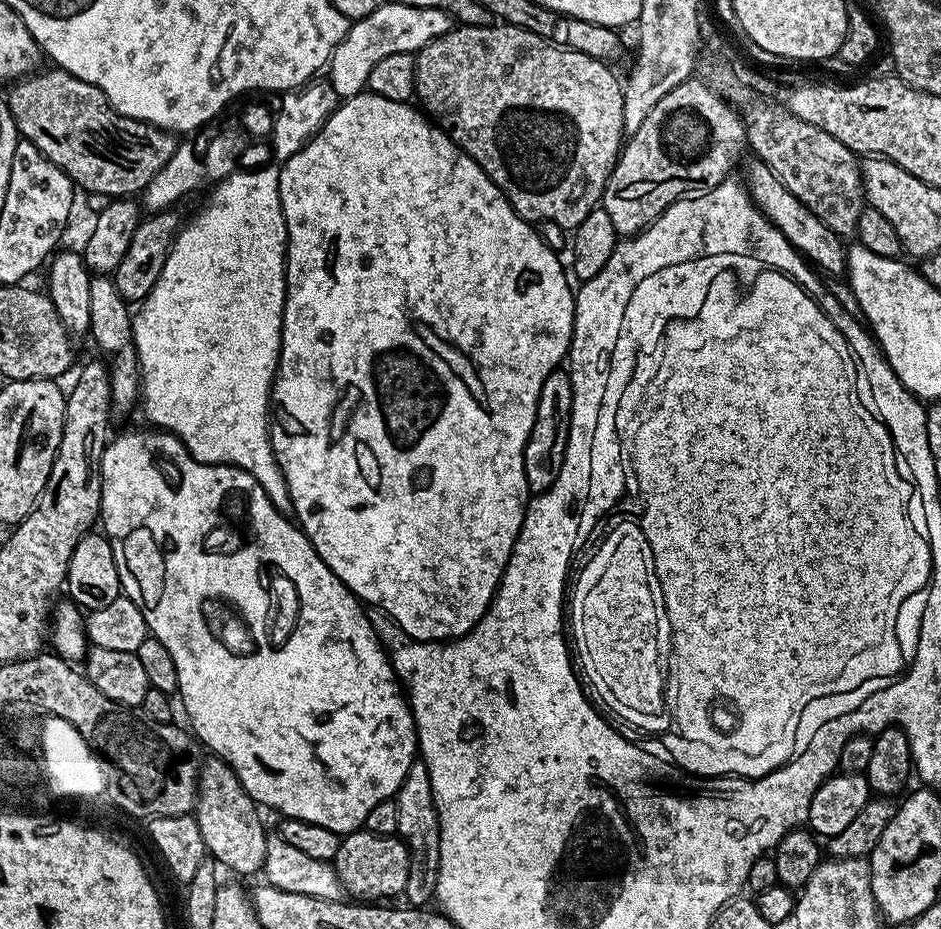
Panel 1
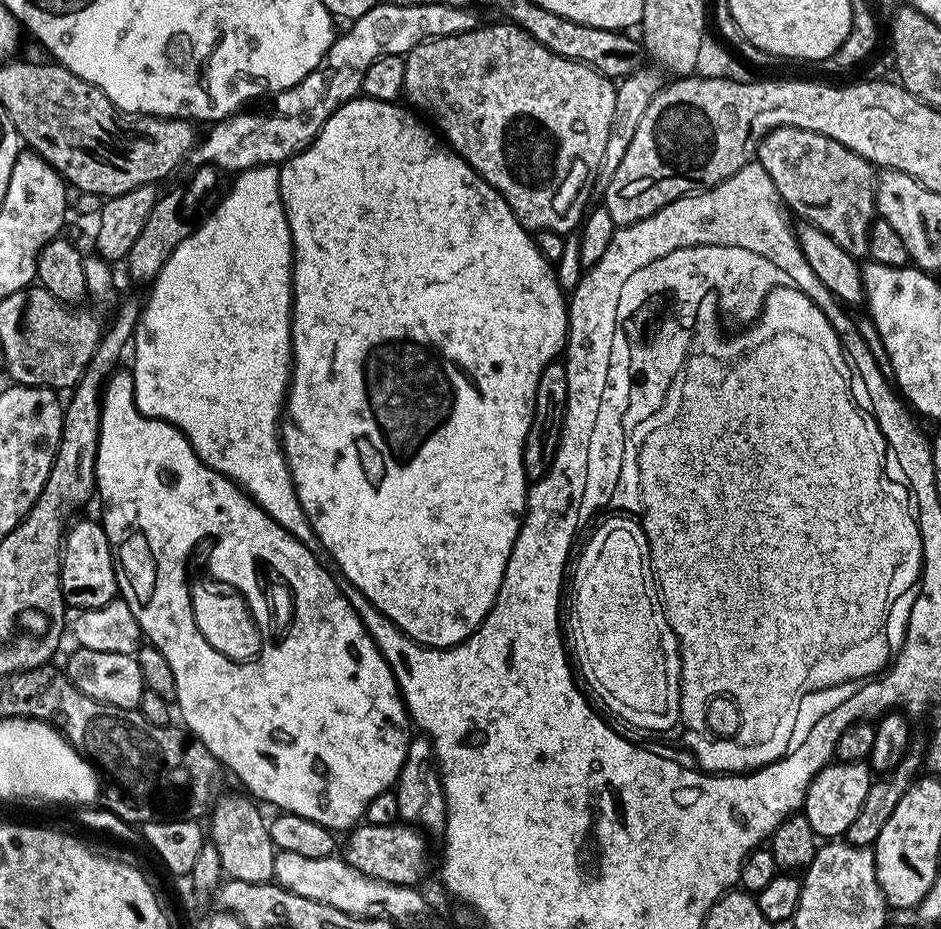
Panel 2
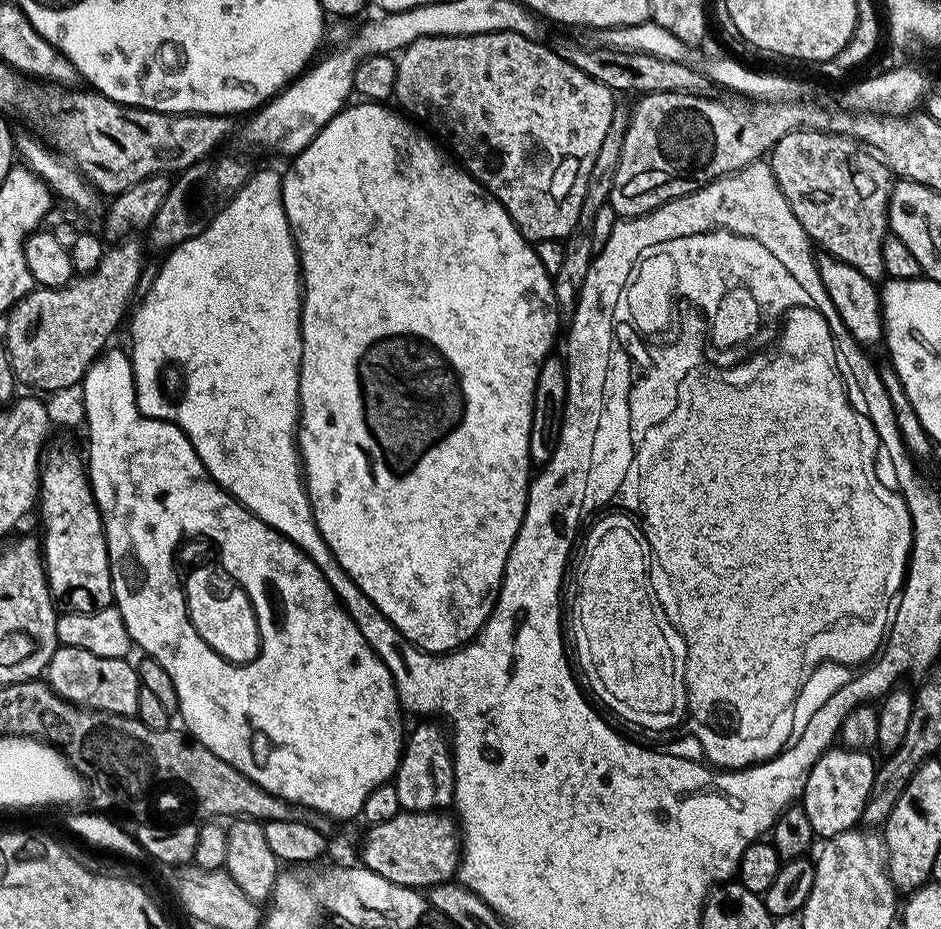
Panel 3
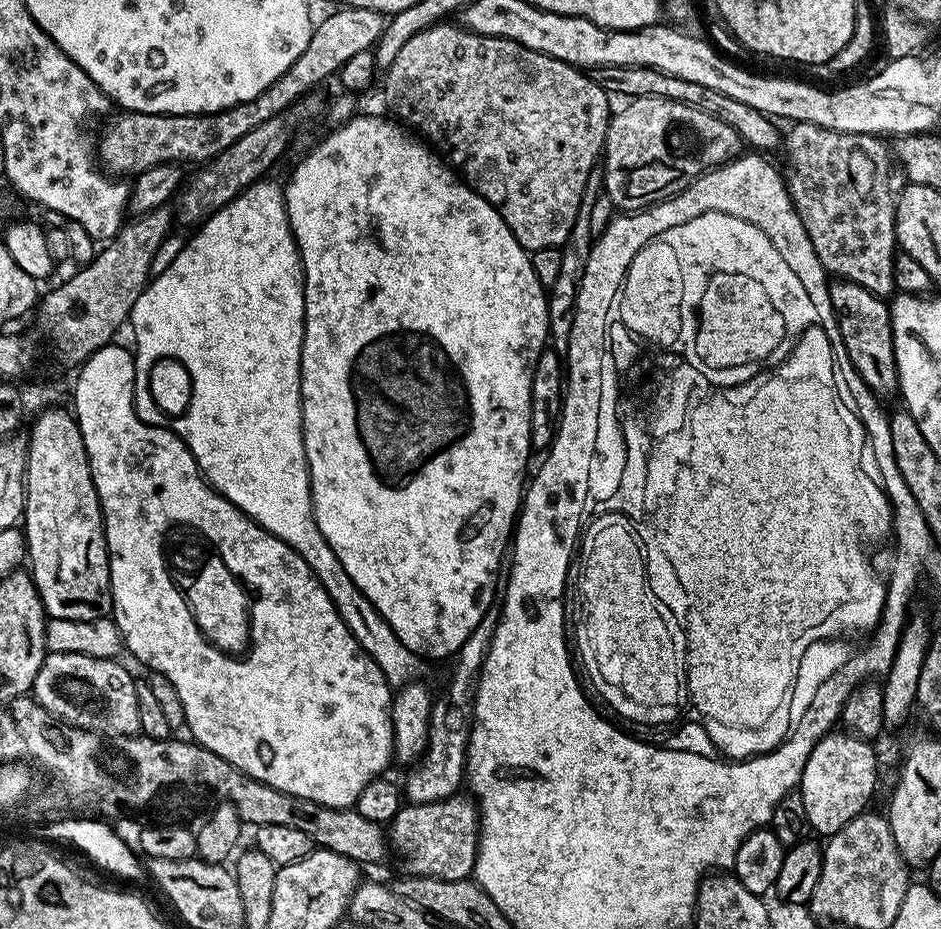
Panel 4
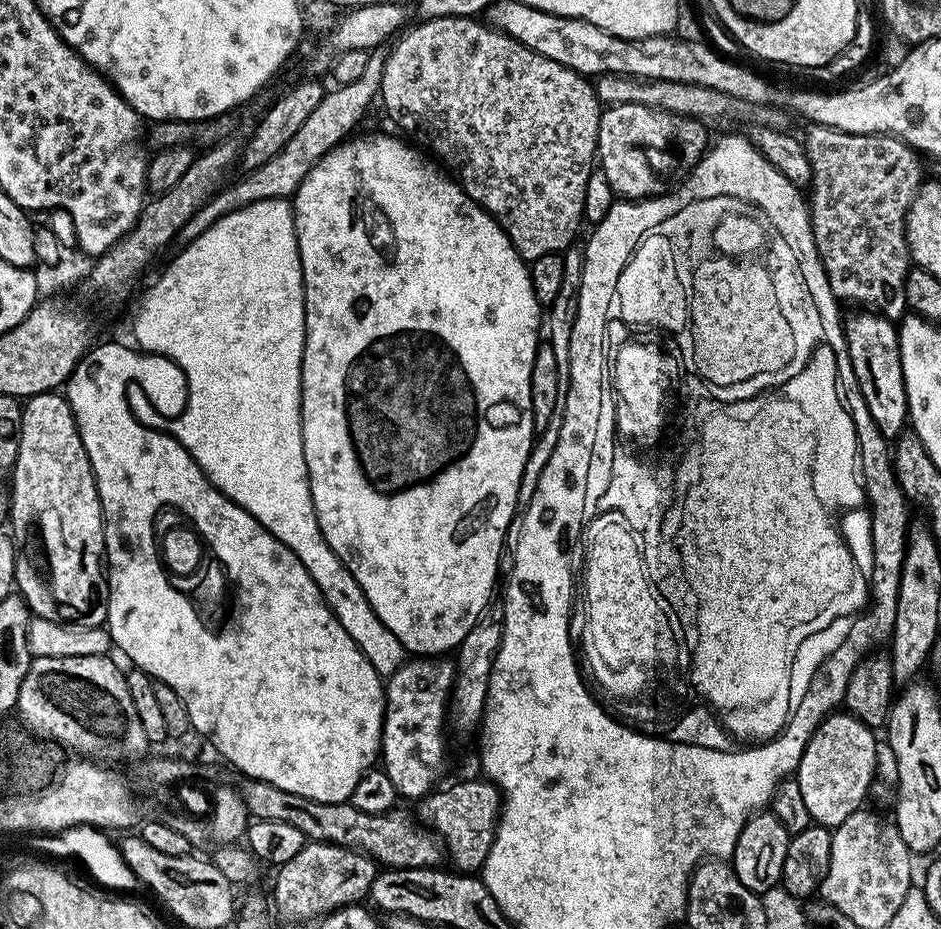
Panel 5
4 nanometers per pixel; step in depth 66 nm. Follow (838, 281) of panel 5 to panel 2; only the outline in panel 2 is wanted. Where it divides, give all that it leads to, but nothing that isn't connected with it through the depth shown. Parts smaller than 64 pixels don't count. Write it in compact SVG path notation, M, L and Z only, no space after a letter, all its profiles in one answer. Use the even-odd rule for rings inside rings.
M776 128L766 133L756 147L755 159L766 170L766 174L770 174L770 182L774 182L781 201L793 213L796 211L803 223L818 226L822 234L830 234L830 238L834 238L834 242L838 242L838 246L842 246L846 254L857 258L868 256L870 226L878 216L876 211L878 172L869 160L854 154L854 150L834 142L834 138L826 138L822 134L801 128Z

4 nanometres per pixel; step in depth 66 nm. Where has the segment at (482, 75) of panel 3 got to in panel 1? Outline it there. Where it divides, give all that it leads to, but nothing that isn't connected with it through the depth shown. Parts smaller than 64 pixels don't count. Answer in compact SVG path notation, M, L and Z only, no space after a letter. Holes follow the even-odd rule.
M493 22L483 26L453 26L442 38L427 44L415 53L416 57L416 95L415 99L422 105L423 111L440 127L450 139L470 158L482 166L482 170L504 191L504 197L510 201L513 210L529 222L549 220L556 222L565 230L574 230L601 203L604 184L612 173L616 159L619 158L626 135L623 130L623 87L621 77L611 72L603 60L595 60L586 54L578 54L569 48L559 48L556 44L530 34L518 26Z

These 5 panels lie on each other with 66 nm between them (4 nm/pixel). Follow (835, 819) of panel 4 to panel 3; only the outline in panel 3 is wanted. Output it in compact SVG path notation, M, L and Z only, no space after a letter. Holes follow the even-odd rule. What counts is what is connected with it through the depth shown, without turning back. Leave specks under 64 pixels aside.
M833 746L820 755L818 762L814 762L810 778L806 778L802 803L806 810L806 818L810 818L810 826L817 837L829 838L840 835L844 831L855 829L861 823L866 798L874 786L874 774L878 767L877 761L872 761L872 758L867 752L855 752L843 746Z

